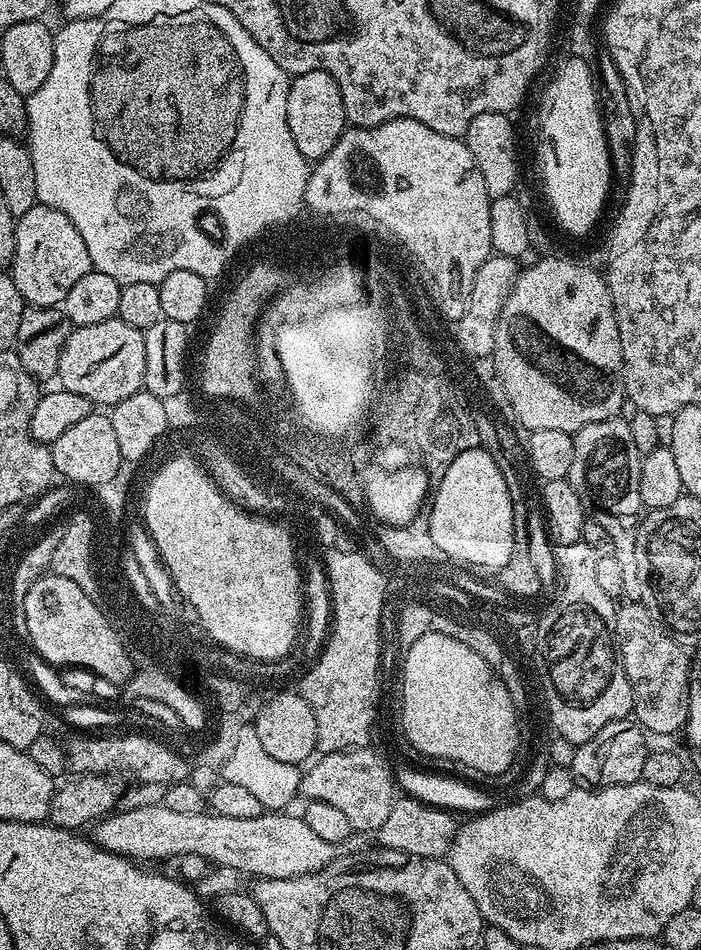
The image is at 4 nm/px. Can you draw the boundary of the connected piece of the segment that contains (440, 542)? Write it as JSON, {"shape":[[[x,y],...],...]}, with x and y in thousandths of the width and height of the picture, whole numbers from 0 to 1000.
{"shape":[[[682,471],[653,478],[623,509],[628,511],[623,514],[621,511],[613,526],[612,558],[625,578],[645,584],[658,594],[673,588],[678,594],[722,596],[722,592],[728,592],[728,579],[733,579],[733,537],[722,516],[722,503],[716,503],[716,495],[710,495],[710,486],[705,486],[700,475]]]}

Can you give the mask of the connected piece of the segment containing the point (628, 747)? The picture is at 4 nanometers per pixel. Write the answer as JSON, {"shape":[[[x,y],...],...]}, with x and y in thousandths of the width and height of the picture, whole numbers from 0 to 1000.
{"shape":[[[902,756],[877,758],[859,764],[859,768],[853,768],[853,773],[842,777],[842,781],[826,784],[819,794],[815,811],[823,826],[849,832],[903,825],[906,821],[913,820],[916,806],[927,791],[923,778],[926,779],[926,776],[919,767]]]}

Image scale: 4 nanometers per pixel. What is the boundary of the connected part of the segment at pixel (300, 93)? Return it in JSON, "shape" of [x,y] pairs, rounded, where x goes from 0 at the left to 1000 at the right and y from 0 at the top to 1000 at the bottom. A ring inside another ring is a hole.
{"shape":[[[442,74],[429,80],[415,81],[408,103],[408,128],[414,133],[414,141],[419,141],[425,158],[431,158],[439,169],[454,169],[468,162],[494,134],[488,95],[482,86],[459,74]]]}

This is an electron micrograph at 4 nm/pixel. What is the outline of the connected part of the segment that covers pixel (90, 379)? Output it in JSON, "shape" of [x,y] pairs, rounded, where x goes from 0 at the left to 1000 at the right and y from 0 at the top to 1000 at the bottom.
{"shape":[[[168,335],[134,339],[134,343],[104,344],[94,364],[88,364],[88,377],[83,377],[80,391],[84,407],[100,411],[100,415],[128,419],[137,427],[158,427],[201,412],[207,394],[205,351],[191,343],[180,343],[180,339]]]}

